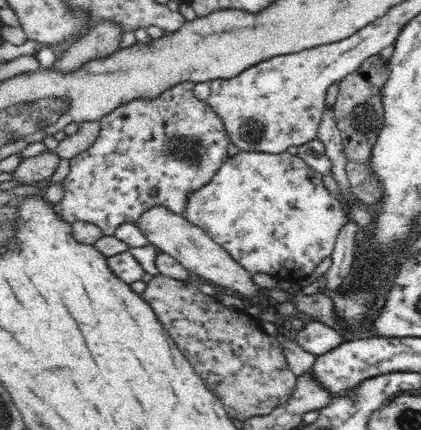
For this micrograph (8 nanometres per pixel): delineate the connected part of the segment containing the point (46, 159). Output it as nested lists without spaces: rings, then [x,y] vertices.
[[[51,151],[43,156],[25,158],[12,172],[12,180],[18,185],[32,185],[35,182],[46,181],[54,174],[60,161]]]

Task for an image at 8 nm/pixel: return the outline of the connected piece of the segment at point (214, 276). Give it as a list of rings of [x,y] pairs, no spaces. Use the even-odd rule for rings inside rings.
[[[155,206],[136,220],[135,226],[142,231],[142,235],[148,239],[150,245],[154,245],[158,251],[166,253],[178,261],[192,278],[196,275],[211,280],[214,284],[226,286],[232,292],[238,292],[242,296],[262,296],[264,291],[258,290],[258,285],[252,280],[248,271],[242,269],[222,245],[216,244],[206,233],[186,221],[183,216],[174,214],[163,206]]]

